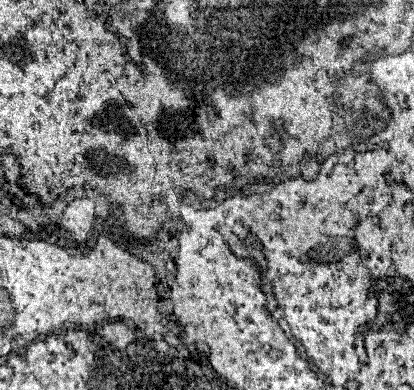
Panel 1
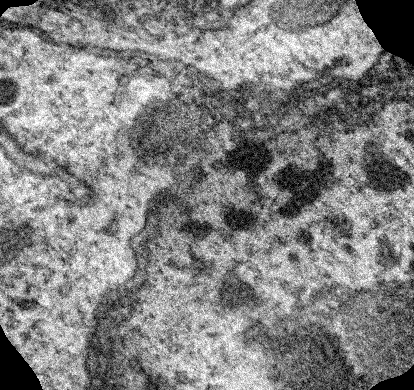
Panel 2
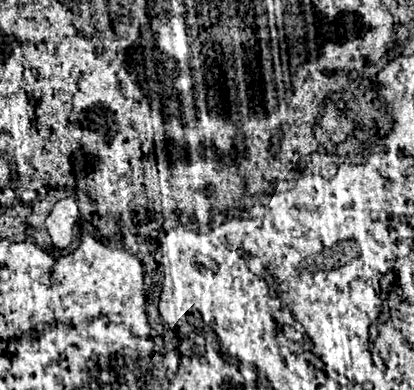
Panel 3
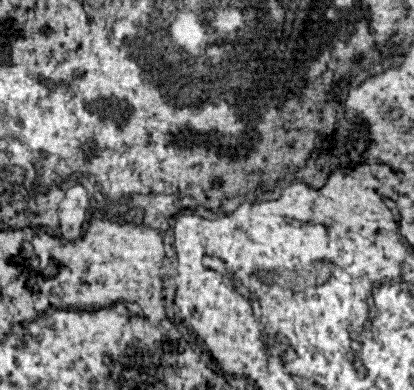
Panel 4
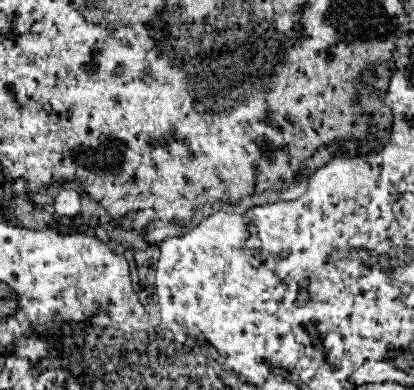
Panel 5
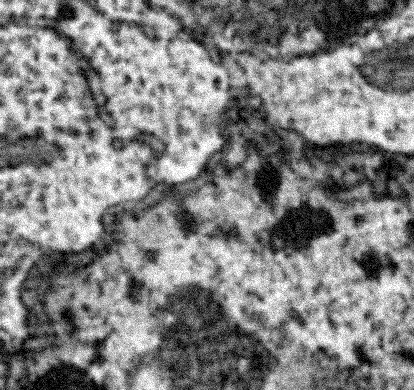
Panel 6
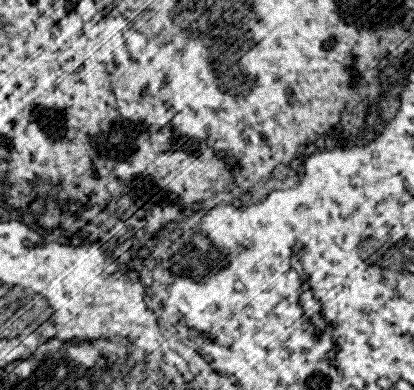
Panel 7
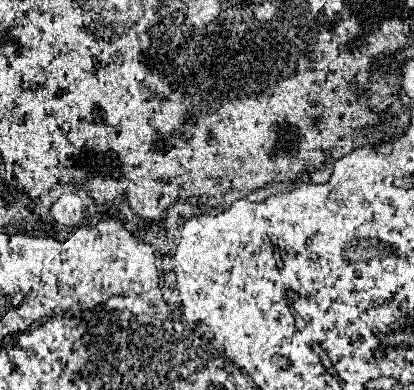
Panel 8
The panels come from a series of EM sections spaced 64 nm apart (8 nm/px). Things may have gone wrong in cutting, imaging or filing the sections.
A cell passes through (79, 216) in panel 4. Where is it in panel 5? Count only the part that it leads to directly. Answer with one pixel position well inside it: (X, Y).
(68, 202)

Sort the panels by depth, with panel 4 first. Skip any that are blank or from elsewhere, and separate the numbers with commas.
4, 3, 1, 8, 5, 6, 7, 2

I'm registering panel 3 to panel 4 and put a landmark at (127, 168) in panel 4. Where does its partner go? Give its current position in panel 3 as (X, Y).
(115, 181)

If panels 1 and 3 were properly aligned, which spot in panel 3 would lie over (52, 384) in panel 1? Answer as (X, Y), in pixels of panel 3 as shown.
(35, 384)

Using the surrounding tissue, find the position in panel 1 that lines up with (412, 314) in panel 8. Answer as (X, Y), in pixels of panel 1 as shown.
(398, 310)

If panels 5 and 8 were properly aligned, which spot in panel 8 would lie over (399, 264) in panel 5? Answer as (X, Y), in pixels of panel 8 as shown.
(397, 258)

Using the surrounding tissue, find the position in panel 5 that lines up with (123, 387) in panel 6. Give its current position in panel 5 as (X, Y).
(303, 18)

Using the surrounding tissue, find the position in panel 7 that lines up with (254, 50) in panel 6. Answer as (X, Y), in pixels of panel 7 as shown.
(146, 344)

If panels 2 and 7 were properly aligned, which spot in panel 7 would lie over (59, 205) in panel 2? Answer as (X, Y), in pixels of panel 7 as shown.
(332, 258)

